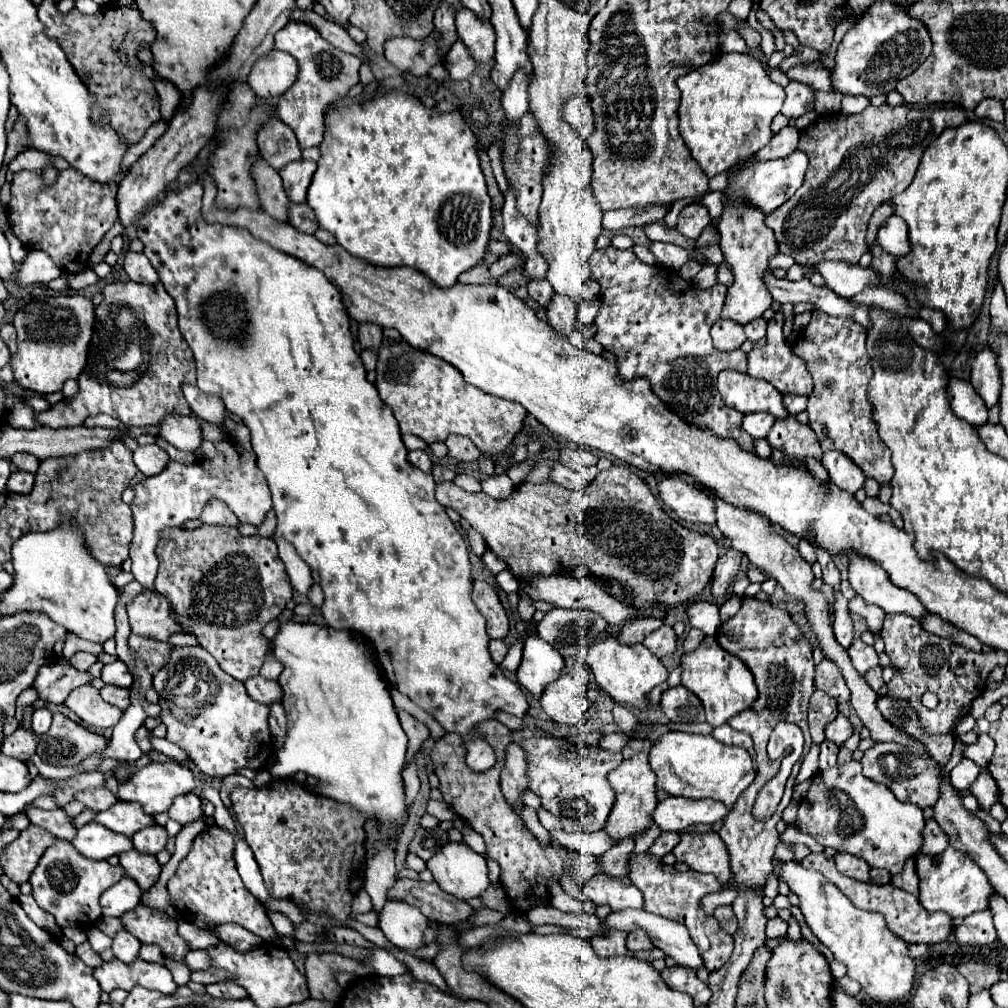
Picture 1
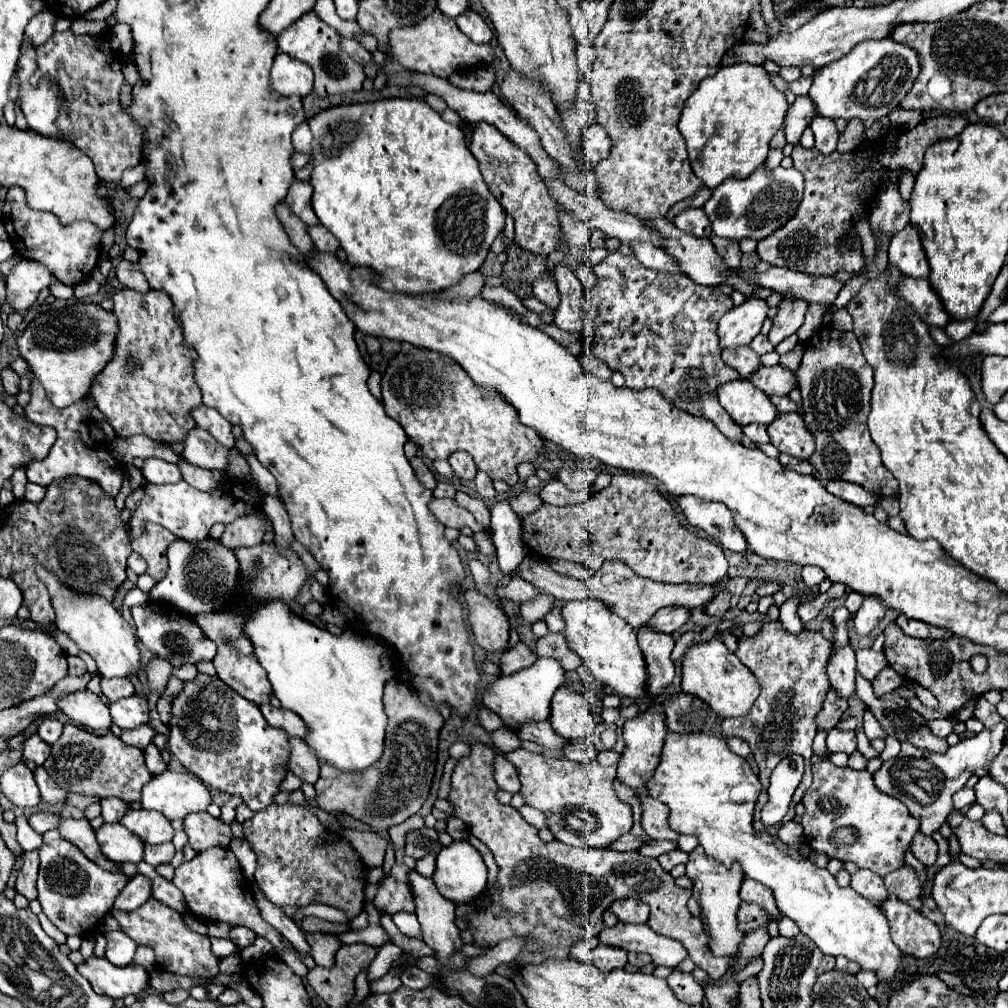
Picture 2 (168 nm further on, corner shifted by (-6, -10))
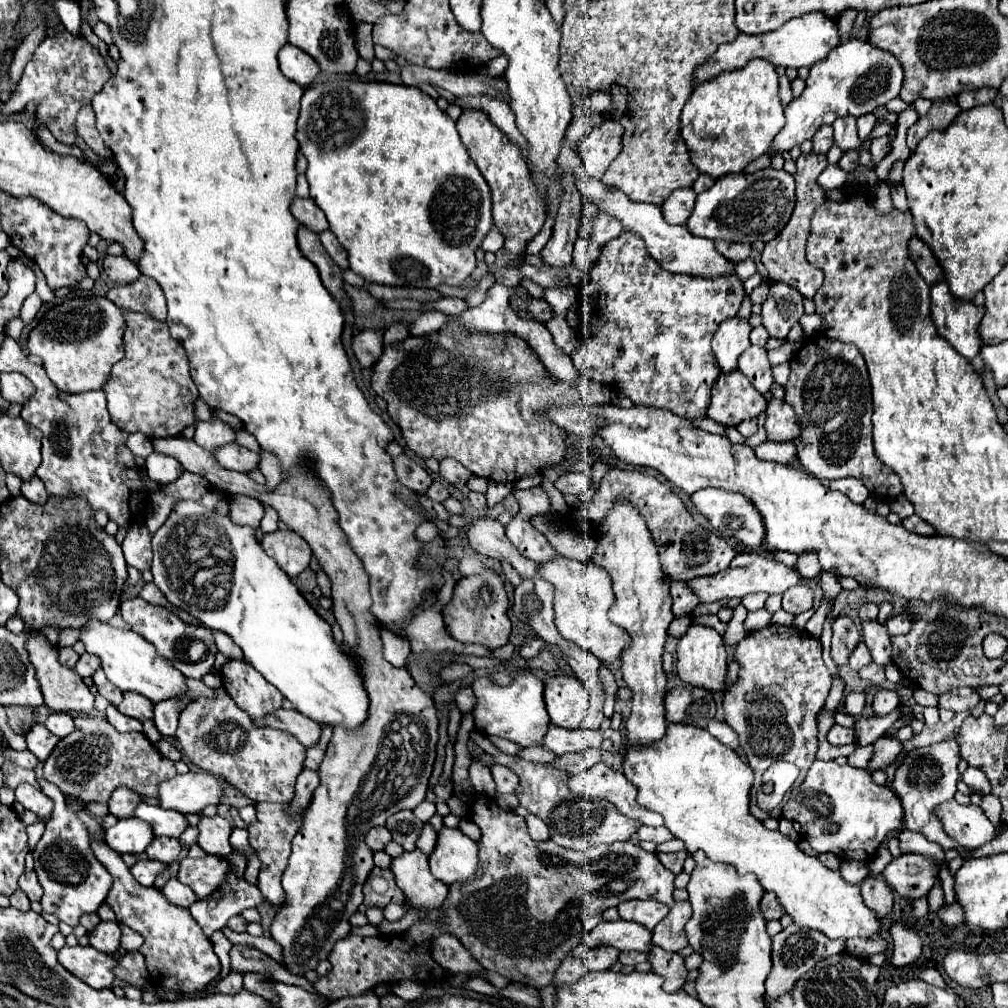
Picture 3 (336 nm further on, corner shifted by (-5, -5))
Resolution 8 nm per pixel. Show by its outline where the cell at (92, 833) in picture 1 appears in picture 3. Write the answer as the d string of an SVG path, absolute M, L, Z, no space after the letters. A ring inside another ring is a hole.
M137 817L119 819L113 827L105 831L107 845L119 855L143 853L147 845L153 841L153 837L155 835L151 833L151 827L147 825L147 821L139 821Z

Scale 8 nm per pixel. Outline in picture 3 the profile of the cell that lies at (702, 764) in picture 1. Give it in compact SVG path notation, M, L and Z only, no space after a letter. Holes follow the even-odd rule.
M667 725L667 733L655 745L627 751L623 775L637 787L639 805L661 813L665 827L685 843L689 855L703 851L711 861L733 865L739 875L755 873L763 889L777 895L797 925L817 929L829 939L879 935L881 921L863 903L859 885L847 883L839 871L831 871L817 857L805 855L795 841L765 829L749 813L753 771L707 729Z

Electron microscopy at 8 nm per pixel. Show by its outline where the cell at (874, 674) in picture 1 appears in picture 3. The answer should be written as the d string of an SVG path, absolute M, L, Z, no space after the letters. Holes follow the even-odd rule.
M871 663L871 665L867 665L867 669L859 671L859 677L869 681L869 683L873 683L873 685L881 685L885 681L885 671L883 671L881 665Z

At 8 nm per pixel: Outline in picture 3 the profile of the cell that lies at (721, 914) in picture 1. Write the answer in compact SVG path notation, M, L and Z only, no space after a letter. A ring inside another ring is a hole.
M765 893L763 901L761 901L761 913L765 915L767 921L771 919L781 919L785 915L785 909L779 905L779 901L775 899L775 893Z

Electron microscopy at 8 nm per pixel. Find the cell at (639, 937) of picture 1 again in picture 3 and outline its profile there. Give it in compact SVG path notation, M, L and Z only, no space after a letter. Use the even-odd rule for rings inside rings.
M627 951L627 953L621 953L619 955L619 963L621 965L637 965L637 963L643 963L647 957L639 951Z

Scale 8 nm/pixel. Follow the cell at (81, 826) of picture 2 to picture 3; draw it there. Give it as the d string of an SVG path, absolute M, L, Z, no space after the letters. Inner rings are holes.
M91 837L91 847L93 847L95 857L113 875L113 887L107 895L107 903L115 911L117 921L131 927L145 939L139 951L145 957L149 981L153 985L161 985L171 991L181 991L181 995L201 991L209 981L213 981L221 973L221 963L217 955L213 953L211 941L199 929L189 909L171 905L167 897L163 897L163 893L155 887L139 885L133 879L129 867L123 863L121 855L111 851L105 843L97 843Z

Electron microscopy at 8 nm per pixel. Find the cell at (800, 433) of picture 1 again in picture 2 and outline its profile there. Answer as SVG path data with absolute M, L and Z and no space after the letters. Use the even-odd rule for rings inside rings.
M778 414L776 420L768 426L770 442L784 454L790 454L794 458L808 460L812 456L814 438L808 434L804 420L800 414Z

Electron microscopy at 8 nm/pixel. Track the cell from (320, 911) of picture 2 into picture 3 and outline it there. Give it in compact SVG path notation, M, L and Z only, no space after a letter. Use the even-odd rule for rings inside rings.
M233 849L227 859L231 861L231 877L227 877L227 885L223 885L223 889L219 889L219 893L213 893L213 895L207 897L207 899L195 901L195 903L189 907L193 919L199 923L199 927L203 929L203 933L205 933L207 937L211 937L215 931L219 931L221 927L225 927L227 921L229 921L229 917L239 915L239 913L241 913L243 909L247 909L247 907L257 907L257 905L266 904L276 913L283 907L283 904L273 905L269 903L265 897L261 897L261 891L259 891L255 885L247 885L247 881L244 879L245 863L247 863L247 861L245 861L245 857L243 857L243 853L241 853L239 849Z

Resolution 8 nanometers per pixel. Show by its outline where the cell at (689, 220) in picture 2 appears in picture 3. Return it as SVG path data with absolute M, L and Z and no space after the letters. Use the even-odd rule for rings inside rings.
M691 187L671 193L671 197L667 197L667 201L663 201L663 205L661 205L663 219L669 225L685 225L687 217L691 215L691 209L695 205L695 197L697 197L697 193Z

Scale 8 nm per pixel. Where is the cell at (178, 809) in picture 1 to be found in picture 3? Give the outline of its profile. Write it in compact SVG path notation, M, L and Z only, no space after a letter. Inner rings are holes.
M219 815L215 817L201 817L199 821L199 845L217 857L227 857L231 853L229 835L231 823Z

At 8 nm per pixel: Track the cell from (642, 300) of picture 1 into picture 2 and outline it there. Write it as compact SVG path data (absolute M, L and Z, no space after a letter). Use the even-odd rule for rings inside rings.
M616 252L616 254L608 254L598 266L594 266L594 272L596 272L598 284L596 284L594 292L588 294L588 298L590 298L590 306L592 306L592 310L594 310L594 314L592 314L594 318L590 318L590 320L596 322L596 328L594 328L594 332L590 334L590 338L588 338L588 350L590 350L590 354L596 356L596 358L600 358L600 360L604 360L612 370L620 370L620 372L624 374L624 378L626 378L626 386L628 386L628 388L632 388L632 390L656 388L656 390L658 390L664 398L668 398L668 402L672 402L676 408L686 410L686 412L692 414L692 416L702 416L702 418L712 420L714 426L716 426L724 436L728 436L728 438L740 442L742 436L744 436L744 434L742 434L742 426L736 426L736 422L732 422L732 418L728 418L726 410L720 406L720 402L718 402L718 398L716 398L716 388L718 388L722 382L738 380L738 378L740 378L740 374L738 374L734 368L730 368L728 364L722 362L722 358L720 358L720 344L718 344L718 338L716 338L716 326L718 326L718 320L720 320L720 318L734 306L734 304L732 304L732 298L726 296L726 294L714 292L716 288L700 286L700 284L692 282L690 278L686 278L684 274L670 274L670 272L648 270L648 268L644 268L634 256L622 256L620 252Z

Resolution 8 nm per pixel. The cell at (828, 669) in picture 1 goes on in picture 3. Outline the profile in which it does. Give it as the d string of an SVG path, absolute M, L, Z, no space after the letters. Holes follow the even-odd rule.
M839 615L833 621L833 639L831 639L833 661L839 667L847 665L847 659L849 659L851 651L857 647L859 641L861 641L861 635L859 635L857 625L847 615Z

